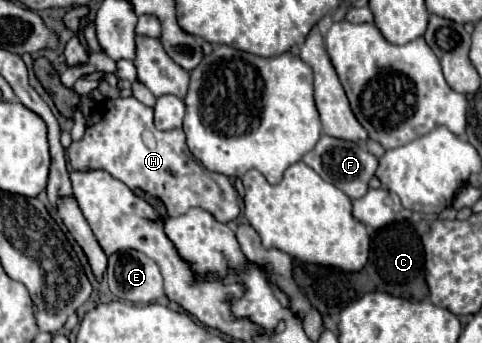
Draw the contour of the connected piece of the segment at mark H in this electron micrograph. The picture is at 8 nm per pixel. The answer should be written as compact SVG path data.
M134 96L100 102L98 110L88 118L84 138L70 144L68 160L72 170L104 170L124 182L130 190L140 188L160 198L170 216L182 216L190 208L202 208L218 222L228 224L240 214L238 194L228 176L210 174L194 160L186 146L184 130L156 130L152 108L138 102Z

